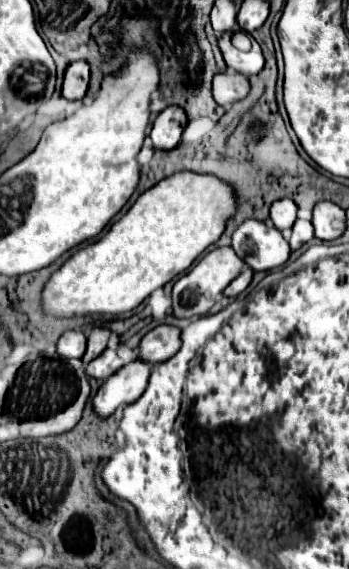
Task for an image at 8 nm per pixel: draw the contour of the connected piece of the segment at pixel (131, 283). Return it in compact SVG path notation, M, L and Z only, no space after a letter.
M180 171L168 179L162 179L148 191L144 191L136 203L128 209L128 213L116 221L110 231L100 237L96 243L90 243L78 249L46 283L42 291L44 311L56 317L72 317L72 315L88 315L88 313L126 313L138 307L152 291L164 287L176 275L184 273L196 257L212 243L220 239L226 229L226 223L236 213L236 189L226 181L194 173Z

